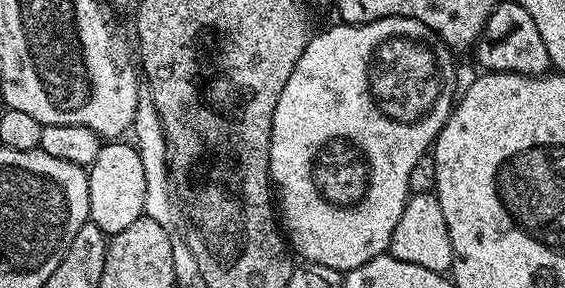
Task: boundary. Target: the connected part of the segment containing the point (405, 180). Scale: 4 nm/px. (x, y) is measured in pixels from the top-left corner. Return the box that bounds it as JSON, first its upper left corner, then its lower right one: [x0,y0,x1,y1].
[269,17,455,271]

